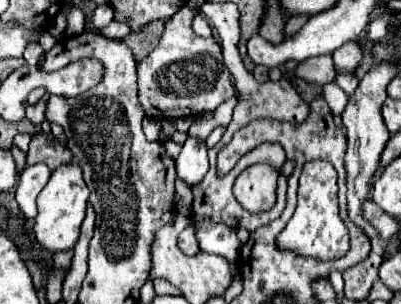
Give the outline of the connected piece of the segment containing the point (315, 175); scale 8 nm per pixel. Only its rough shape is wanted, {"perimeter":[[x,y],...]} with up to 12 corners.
{"perimeter":[[308,161],[280,251],[318,261],[350,249],[336,171]]}

